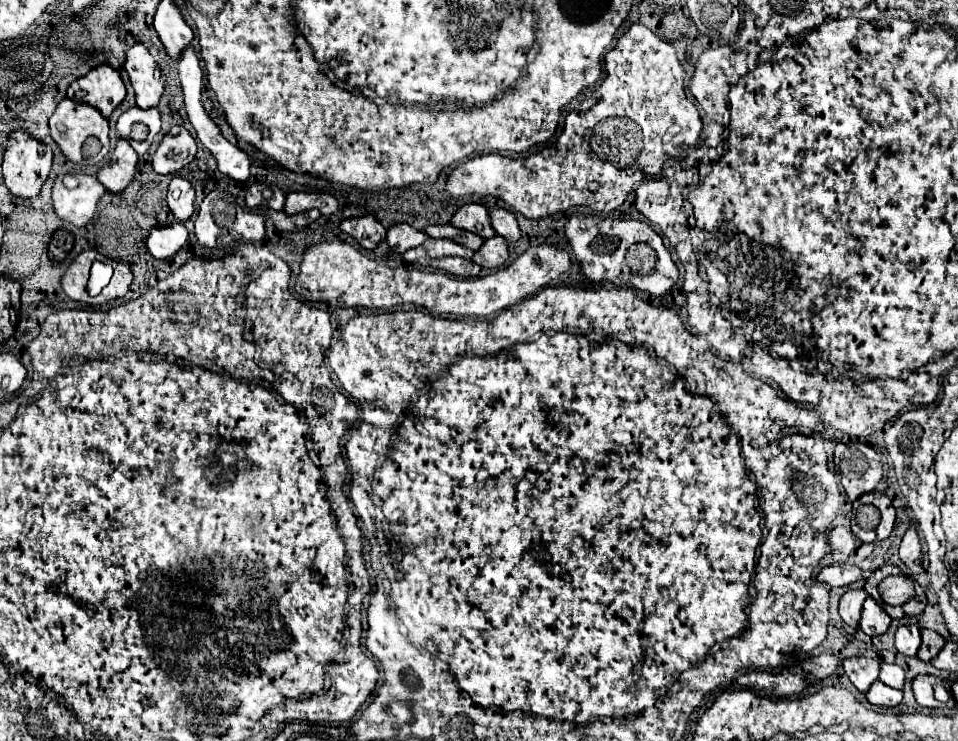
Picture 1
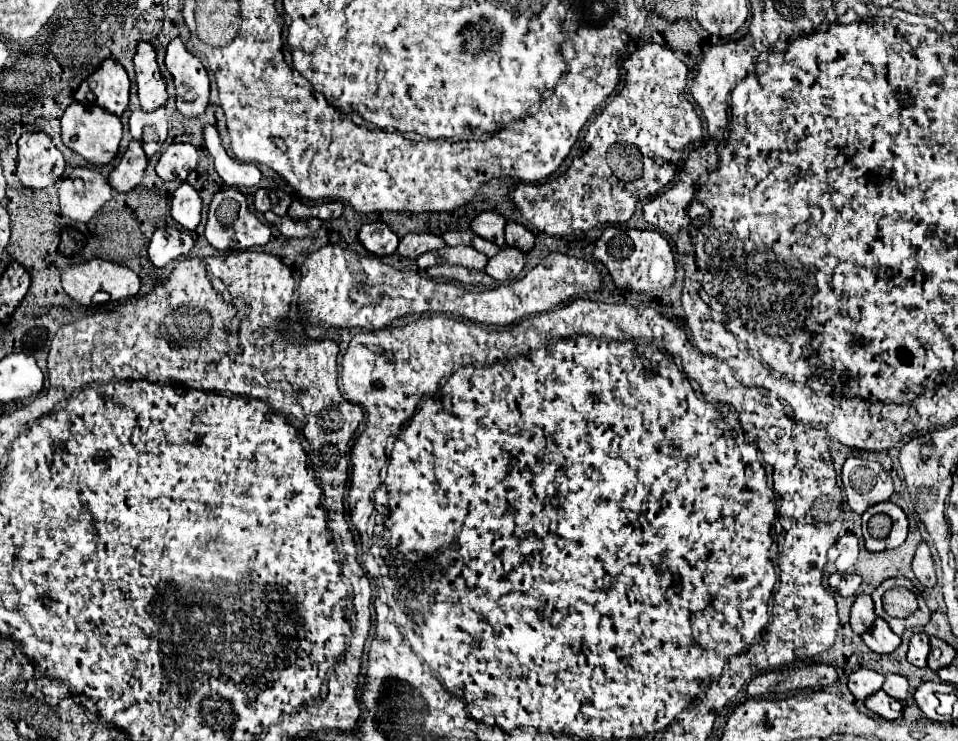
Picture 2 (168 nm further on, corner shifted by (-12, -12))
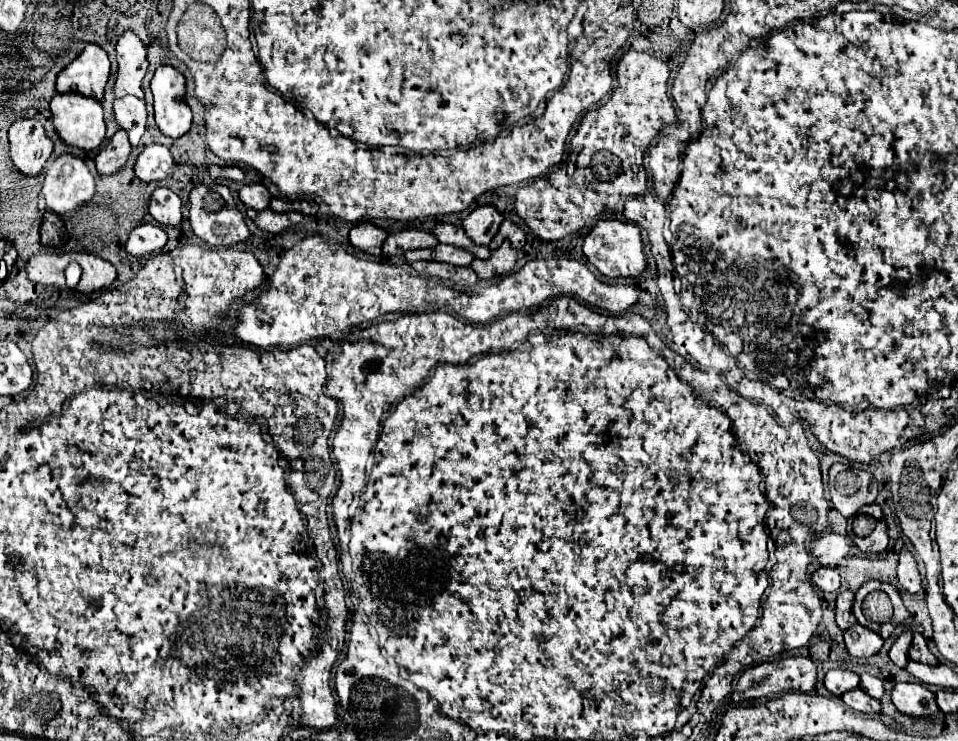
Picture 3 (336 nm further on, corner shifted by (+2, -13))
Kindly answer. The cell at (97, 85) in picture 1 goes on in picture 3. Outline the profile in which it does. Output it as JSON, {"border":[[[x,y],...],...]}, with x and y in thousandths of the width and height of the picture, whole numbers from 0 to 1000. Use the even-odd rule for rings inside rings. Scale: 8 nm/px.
{"border":[[[91,59],[89,67],[59,103],[62,127],[85,127],[108,135],[110,116],[114,108],[114,78],[112,70],[99,59]]]}

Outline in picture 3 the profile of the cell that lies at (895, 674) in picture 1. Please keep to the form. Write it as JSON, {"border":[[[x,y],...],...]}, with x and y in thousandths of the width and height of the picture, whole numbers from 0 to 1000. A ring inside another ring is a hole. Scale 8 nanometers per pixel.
{"border":[[[899,910],[899,926],[897,926],[901,934],[905,934],[909,942],[920,942],[924,937],[924,928],[922,928],[922,920],[909,910]]]}

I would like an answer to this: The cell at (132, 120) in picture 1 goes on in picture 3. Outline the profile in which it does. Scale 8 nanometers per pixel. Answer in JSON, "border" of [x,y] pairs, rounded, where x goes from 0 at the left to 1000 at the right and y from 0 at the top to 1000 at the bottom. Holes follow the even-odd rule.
{"border":[[[141,130],[122,132],[118,138],[118,148],[120,148],[122,167],[135,181],[137,197],[143,197],[147,184],[151,181],[151,167],[153,167],[151,138],[141,132]]]}

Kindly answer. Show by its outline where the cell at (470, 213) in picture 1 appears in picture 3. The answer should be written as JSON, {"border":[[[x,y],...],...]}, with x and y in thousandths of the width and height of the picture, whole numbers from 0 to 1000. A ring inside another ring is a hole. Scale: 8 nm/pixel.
{"border":[[[500,278],[483,297],[483,310],[490,316],[490,321],[494,321],[494,327],[502,332],[510,332],[523,300],[525,294],[515,278]]]}

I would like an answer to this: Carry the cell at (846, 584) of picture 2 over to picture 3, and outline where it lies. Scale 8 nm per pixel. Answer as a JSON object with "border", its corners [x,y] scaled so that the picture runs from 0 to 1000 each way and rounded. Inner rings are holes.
{"border":[[[855,767],[849,772],[849,788],[859,799],[874,799],[876,796],[876,775],[867,767]]]}

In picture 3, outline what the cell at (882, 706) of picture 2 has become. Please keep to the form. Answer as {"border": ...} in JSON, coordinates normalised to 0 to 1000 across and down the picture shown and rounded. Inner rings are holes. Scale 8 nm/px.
{"border":[[[899,928],[888,931],[888,934],[882,934],[882,937],[878,939],[878,945],[880,945],[886,955],[890,955],[892,961],[899,961],[899,964],[903,964],[903,966],[907,966],[907,964],[915,964],[918,955],[920,955],[918,945],[907,942]]]}

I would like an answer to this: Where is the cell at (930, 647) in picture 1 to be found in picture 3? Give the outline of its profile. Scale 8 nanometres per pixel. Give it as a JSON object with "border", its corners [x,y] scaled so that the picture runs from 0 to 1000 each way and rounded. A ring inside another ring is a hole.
{"border":[[[953,856],[953,869],[951,869],[951,877],[949,877],[949,888],[955,891],[955,893],[961,893],[961,896],[970,896],[970,899],[980,896],[980,891],[972,883],[972,877],[968,872],[968,864],[961,856]]]}

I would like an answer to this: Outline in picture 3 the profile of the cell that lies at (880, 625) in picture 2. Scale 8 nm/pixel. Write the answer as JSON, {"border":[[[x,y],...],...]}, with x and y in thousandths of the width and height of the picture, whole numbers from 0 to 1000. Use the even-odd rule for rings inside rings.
{"border":[[[892,842],[886,850],[882,850],[882,872],[888,885],[907,888],[907,885],[913,885],[922,874],[922,861],[915,853],[899,842]]]}

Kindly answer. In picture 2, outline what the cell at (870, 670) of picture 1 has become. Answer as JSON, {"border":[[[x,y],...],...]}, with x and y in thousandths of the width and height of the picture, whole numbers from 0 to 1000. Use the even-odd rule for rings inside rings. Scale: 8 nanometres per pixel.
{"border":[[[897,903],[892,908],[886,911],[886,933],[897,943],[897,946],[903,946],[909,935],[915,935],[922,924],[924,914],[915,906],[909,906],[909,903]]]}

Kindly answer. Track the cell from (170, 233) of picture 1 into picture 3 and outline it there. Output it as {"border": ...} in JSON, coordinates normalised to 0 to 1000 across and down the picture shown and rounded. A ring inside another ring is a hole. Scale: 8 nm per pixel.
{"border":[[[147,302],[135,316],[130,335],[137,345],[149,348],[149,345],[170,337],[172,329],[174,329],[174,313],[170,308],[160,305],[160,302]]]}

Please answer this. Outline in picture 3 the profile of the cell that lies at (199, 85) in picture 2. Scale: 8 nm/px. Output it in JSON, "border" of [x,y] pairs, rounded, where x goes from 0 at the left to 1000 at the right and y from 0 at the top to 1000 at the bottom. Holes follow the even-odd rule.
{"border":[[[168,86],[158,108],[158,124],[162,130],[162,165],[172,184],[187,186],[199,173],[199,146],[193,138],[193,103],[176,89]]]}

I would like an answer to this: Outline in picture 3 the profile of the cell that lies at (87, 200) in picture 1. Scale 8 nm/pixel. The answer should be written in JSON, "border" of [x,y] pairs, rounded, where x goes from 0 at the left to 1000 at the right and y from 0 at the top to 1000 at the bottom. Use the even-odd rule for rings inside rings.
{"border":[[[66,208],[47,232],[45,265],[59,291],[80,283],[99,262],[99,243],[82,211]]]}

